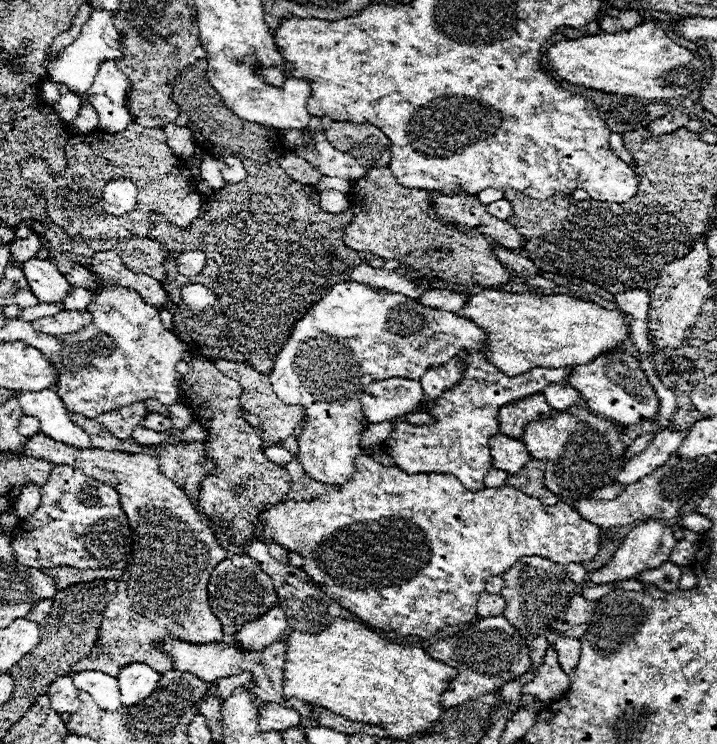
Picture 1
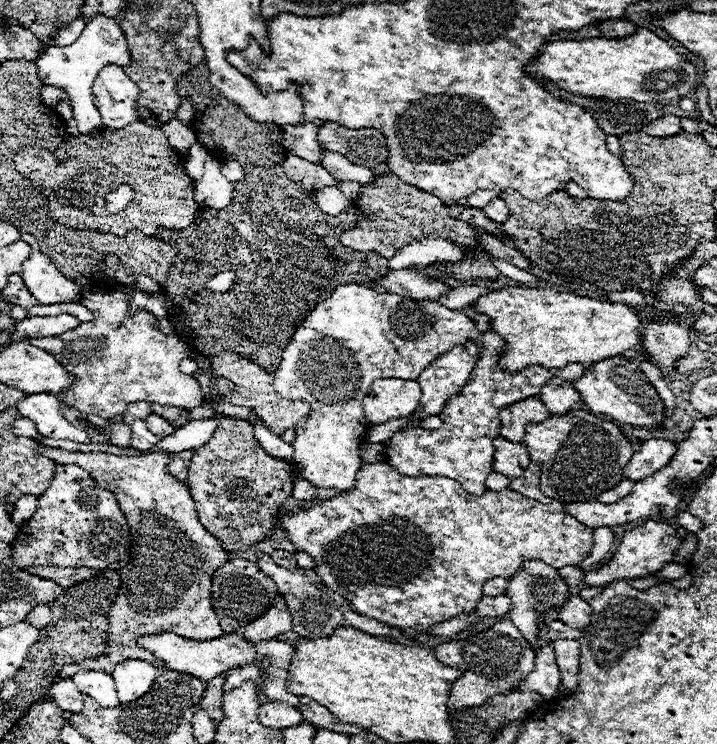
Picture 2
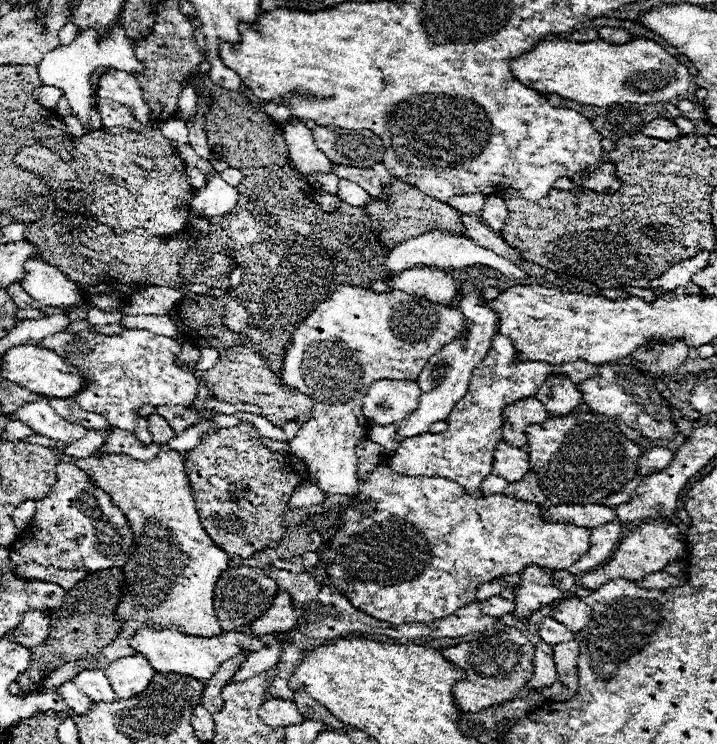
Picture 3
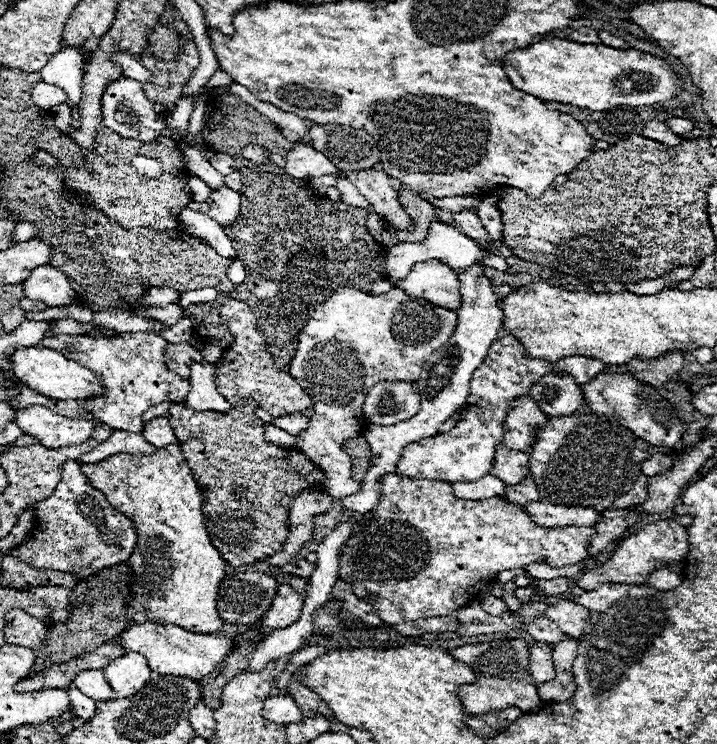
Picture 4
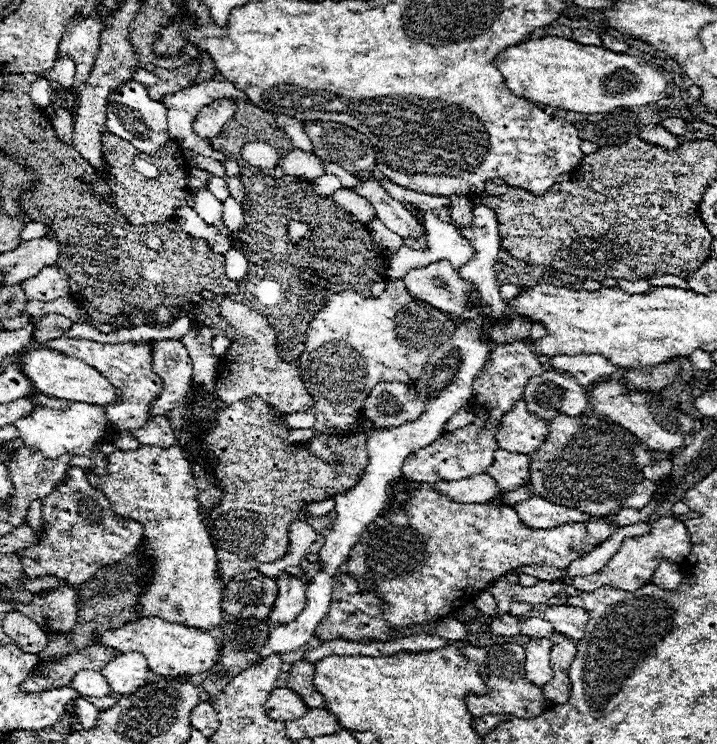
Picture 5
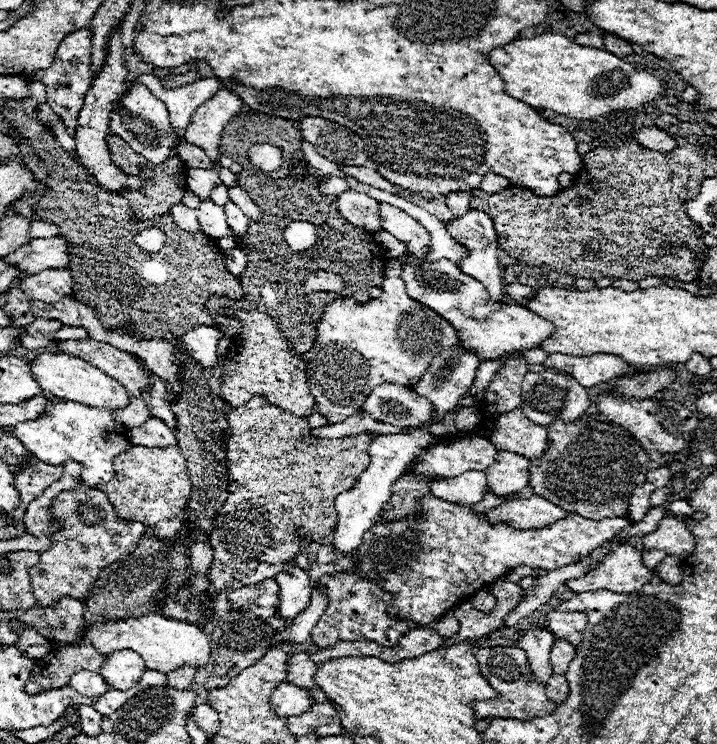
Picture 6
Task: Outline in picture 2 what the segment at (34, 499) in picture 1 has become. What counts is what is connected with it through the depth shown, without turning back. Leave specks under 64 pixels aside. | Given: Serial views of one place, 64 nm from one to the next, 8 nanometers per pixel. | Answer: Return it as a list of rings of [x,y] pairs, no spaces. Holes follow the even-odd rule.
[[[26,494],[26,496],[22,496],[20,502],[16,502],[14,506],[20,508],[20,520],[30,520],[32,514],[36,512],[36,508],[38,508],[38,498],[32,496],[32,494]]]

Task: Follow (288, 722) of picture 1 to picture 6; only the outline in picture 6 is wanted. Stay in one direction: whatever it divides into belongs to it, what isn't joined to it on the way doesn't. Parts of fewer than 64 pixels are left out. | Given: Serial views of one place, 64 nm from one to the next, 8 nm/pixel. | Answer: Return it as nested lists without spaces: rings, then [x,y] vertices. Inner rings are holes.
[[[282,682],[280,688],[276,688],[276,692],[270,698],[272,712],[282,718],[300,716],[308,712],[310,706],[312,706],[310,694],[304,692],[304,688],[296,688],[294,684],[288,684],[288,682]]]

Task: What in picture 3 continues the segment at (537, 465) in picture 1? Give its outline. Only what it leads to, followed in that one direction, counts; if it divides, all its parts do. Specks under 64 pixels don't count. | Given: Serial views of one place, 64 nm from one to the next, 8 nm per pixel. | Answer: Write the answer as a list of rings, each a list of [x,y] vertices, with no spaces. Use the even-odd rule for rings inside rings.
[[[532,470],[522,480],[512,482],[510,486],[506,486],[504,494],[506,496],[516,496],[518,500],[536,502],[536,504],[544,504],[544,500],[546,500],[546,496],[538,488],[538,478],[536,478],[536,474]]]

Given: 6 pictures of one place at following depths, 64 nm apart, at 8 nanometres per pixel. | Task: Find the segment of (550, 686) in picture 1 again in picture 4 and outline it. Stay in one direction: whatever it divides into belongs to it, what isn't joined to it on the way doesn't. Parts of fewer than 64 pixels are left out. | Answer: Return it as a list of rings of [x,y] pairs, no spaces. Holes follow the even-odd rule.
[[[534,642],[530,644],[530,660],[528,660],[528,672],[534,678],[534,684],[550,682],[556,672],[552,664],[552,646],[546,642]]]

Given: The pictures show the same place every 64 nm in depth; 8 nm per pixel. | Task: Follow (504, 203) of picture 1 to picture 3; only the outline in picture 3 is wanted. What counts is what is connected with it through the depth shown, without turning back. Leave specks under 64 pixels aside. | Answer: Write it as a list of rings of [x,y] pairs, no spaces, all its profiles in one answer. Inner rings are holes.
[[[488,196],[484,200],[484,206],[480,210],[480,218],[484,220],[484,224],[488,228],[492,228],[492,232],[496,232],[496,234],[502,232],[506,216],[508,216],[508,210],[506,210],[506,204],[500,196]]]

